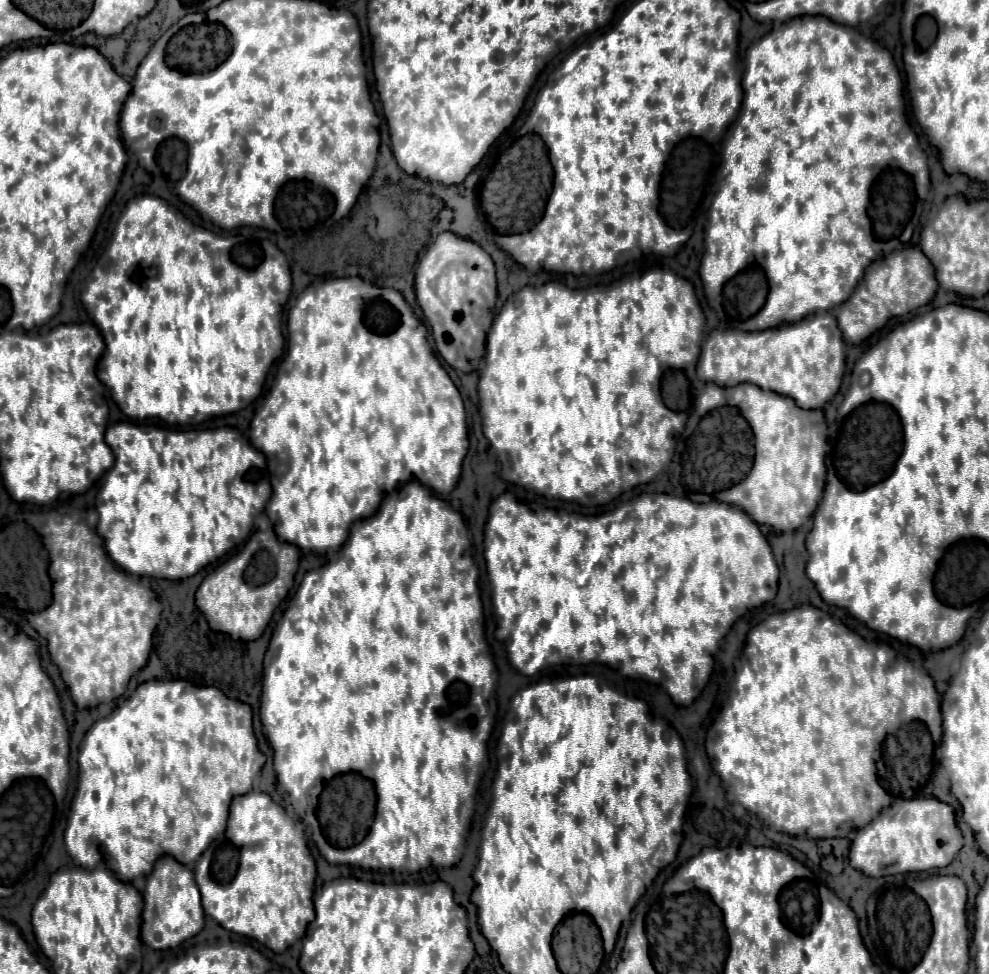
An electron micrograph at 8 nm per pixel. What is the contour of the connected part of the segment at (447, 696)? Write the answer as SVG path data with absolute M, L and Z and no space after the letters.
M410 481L398 487L396 491L386 495L376 515L356 521L352 525L352 531L340 549L340 557L334 563L322 569L308 571L304 575L290 606L273 630L268 651L264 655L260 719L268 743L274 749L274 771L278 777L276 779L278 785L286 791L286 799L296 807L298 817L306 823L308 839L316 845L322 857L328 863L332 863L330 865L338 863L338 865L351 866L353 871L354 868L362 867L361 869L365 871L379 872L382 877L382 882L379 883L383 884L417 884L417 881L419 884L425 880L425 872L422 873L424 869L426 869L426 884L430 884L434 882L431 877L435 871L433 869L458 863L464 851L464 841L473 814L476 783L480 781L480 775L484 771L486 741L490 731L478 731L478 725L484 719L494 721L496 669L492 665L492 655L484 635L478 569L466 547L468 541L464 533L466 533L466 525L460 513L454 511L446 501L440 501L430 489L426 489L418 481Z

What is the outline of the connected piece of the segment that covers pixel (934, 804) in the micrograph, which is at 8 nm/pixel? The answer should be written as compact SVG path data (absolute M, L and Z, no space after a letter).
M898 799L872 823L856 831L850 845L850 865L868 877L884 877L892 871L930 871L952 863L962 847L962 833L954 821L954 809L936 799Z

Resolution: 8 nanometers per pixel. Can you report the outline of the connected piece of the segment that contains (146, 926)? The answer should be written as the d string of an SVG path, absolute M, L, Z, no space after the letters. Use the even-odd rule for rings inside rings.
M164 855L156 861L154 871L146 879L144 887L144 909L142 909L142 927L140 939L152 949L174 949L182 941L194 937L204 927L204 911L200 905L200 893L194 881L192 871L186 865L178 863L174 857Z

